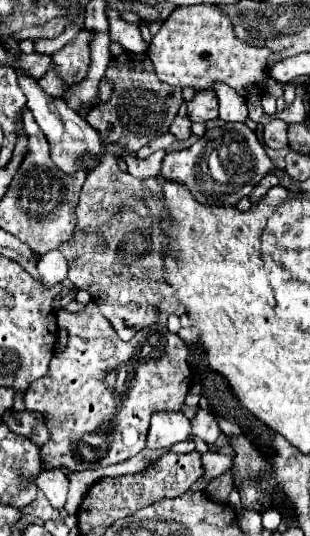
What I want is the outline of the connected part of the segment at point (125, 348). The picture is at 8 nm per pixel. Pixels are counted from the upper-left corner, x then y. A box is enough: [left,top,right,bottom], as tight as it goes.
[24,306,192,472]

